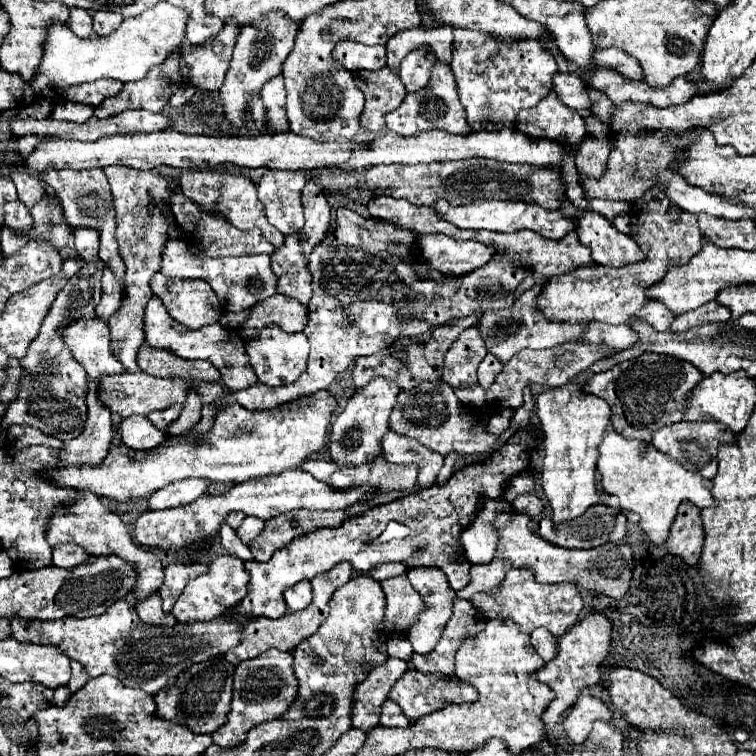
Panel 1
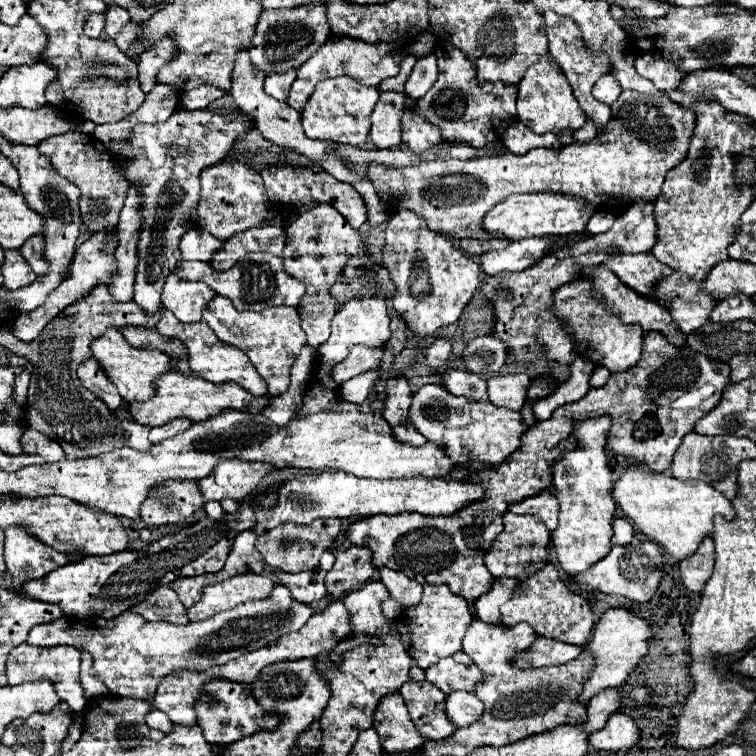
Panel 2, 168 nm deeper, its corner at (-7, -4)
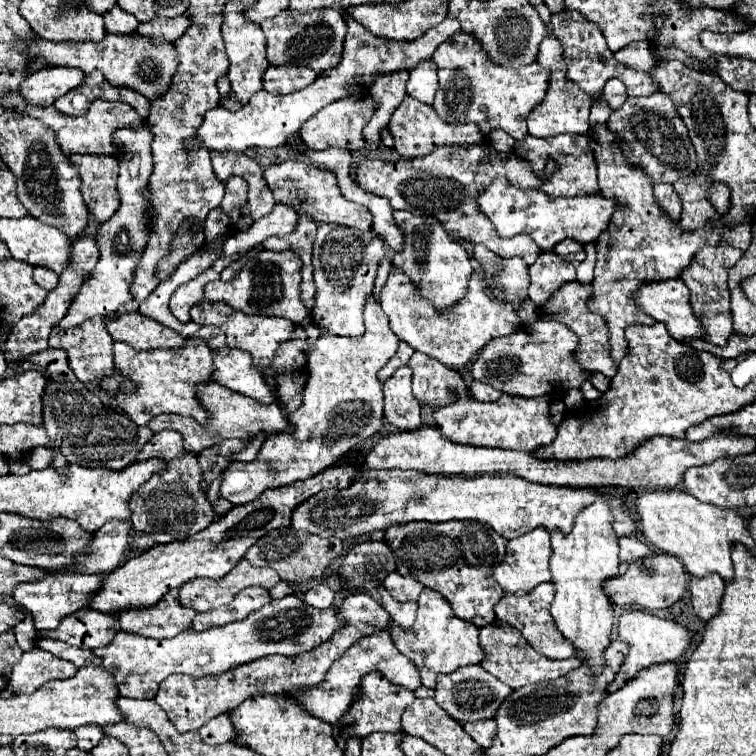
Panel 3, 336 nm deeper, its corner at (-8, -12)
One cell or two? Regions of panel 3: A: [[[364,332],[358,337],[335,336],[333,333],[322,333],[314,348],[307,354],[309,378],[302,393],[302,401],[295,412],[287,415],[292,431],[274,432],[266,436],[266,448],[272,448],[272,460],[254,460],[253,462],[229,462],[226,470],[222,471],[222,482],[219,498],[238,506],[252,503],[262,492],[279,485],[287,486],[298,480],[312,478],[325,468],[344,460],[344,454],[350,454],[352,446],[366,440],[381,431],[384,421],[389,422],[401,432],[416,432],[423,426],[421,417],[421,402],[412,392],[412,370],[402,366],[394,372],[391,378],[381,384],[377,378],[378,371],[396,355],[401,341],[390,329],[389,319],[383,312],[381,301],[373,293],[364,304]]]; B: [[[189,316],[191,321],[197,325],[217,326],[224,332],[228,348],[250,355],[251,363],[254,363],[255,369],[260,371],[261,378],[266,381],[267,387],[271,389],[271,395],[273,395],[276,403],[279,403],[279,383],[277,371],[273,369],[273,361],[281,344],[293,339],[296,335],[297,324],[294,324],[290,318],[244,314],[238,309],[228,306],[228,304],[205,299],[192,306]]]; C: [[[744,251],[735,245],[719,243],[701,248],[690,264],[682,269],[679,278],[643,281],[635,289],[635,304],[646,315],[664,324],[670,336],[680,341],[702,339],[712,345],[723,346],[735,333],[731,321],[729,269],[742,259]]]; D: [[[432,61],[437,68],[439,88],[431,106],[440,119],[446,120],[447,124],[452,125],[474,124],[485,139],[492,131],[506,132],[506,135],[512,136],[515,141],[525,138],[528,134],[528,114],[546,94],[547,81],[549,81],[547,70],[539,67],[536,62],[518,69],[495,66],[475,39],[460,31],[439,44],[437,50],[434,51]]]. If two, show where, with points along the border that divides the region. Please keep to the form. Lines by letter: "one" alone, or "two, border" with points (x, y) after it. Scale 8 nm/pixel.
A: two, border (383, 384), (382, 416), (384, 420)
B: one
C: two, border (679, 278), (689, 292), (689, 306), (701, 326), (701, 338)
D: one

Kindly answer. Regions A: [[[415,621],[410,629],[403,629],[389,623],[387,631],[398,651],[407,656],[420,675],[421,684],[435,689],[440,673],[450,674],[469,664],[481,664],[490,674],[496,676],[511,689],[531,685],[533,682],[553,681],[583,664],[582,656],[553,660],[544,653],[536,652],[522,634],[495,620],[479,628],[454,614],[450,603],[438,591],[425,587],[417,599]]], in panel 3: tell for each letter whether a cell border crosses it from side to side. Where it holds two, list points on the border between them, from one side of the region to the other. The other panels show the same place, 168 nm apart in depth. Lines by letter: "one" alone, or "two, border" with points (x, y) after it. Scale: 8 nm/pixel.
A: two, border (479, 628), (478, 646), (484, 654), (481, 663)

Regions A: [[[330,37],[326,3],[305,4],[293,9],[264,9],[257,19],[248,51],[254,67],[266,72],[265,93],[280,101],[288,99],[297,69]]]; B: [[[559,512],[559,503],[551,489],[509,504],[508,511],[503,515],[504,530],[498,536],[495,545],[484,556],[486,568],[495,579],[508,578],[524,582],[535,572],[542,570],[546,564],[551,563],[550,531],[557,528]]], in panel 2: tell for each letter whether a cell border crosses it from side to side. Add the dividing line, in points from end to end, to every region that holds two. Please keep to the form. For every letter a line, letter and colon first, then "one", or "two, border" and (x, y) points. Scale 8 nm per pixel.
A: two, border (296, 71), (294, 69), (271, 71), (266, 75)
B: two, border (507, 511), (516, 514), (536, 515), (550, 530)

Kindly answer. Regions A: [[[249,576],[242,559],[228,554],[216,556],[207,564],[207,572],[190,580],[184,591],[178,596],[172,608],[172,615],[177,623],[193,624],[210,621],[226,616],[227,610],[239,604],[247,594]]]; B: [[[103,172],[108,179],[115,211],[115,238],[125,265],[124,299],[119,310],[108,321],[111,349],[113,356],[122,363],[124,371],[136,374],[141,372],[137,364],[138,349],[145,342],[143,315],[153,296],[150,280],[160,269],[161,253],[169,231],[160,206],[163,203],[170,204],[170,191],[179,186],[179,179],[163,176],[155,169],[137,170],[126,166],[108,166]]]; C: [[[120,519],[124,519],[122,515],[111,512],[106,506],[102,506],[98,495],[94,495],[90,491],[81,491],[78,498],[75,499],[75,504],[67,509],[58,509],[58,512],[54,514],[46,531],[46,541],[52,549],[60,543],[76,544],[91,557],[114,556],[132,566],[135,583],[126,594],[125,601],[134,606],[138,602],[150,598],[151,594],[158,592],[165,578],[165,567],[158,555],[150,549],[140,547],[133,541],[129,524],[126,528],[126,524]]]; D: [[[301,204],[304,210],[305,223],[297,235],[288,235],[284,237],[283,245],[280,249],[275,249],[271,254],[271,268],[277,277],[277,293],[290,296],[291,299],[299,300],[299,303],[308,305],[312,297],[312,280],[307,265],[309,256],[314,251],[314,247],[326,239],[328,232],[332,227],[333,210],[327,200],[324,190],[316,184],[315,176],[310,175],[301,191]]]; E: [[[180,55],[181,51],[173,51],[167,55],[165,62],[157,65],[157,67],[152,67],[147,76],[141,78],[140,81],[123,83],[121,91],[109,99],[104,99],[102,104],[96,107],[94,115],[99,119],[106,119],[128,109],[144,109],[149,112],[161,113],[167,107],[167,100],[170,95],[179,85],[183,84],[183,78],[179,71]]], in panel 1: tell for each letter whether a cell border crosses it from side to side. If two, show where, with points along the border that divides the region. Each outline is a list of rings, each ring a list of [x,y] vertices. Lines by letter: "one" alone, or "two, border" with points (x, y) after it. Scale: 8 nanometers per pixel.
A: one
B: one
C: one
D: one
E: one

